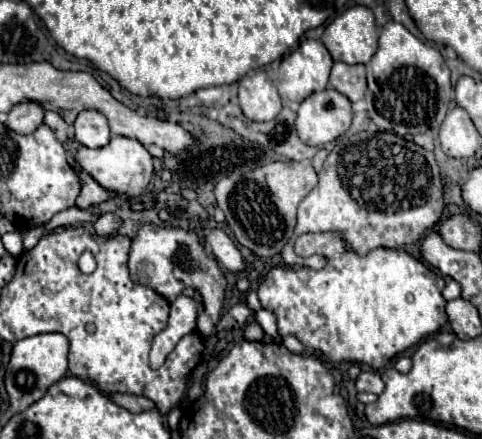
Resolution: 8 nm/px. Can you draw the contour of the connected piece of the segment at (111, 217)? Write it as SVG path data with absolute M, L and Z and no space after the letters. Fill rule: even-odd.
M106 213L106 215L100 215L100 217L98 217L98 221L94 223L94 231L96 231L96 235L106 237L106 235L116 233L116 229L120 227L120 223L122 223L122 221L120 221L118 215Z

